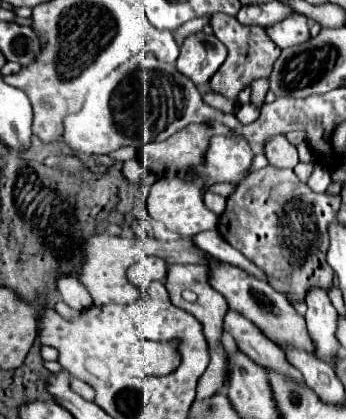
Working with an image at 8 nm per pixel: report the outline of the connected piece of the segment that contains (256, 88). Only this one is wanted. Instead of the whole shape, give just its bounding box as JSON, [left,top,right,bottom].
[252,79,268,107]

